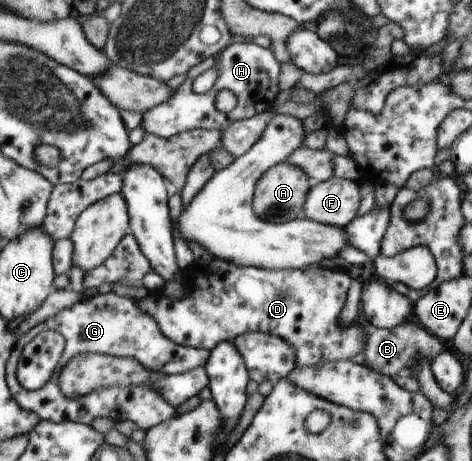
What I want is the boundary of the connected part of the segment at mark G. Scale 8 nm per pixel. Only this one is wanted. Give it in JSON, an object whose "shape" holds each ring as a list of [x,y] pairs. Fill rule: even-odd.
{"shape":[[[111,291],[107,294],[88,293],[73,305],[63,307],[52,318],[33,326],[18,338],[16,348],[25,347],[39,332],[47,329],[60,333],[64,339],[64,350],[56,370],[65,367],[78,355],[97,354],[116,358],[130,357],[149,373],[160,373],[167,377],[203,367],[210,354],[204,349],[174,344],[161,334],[154,318],[139,308],[137,300],[115,296]]]}

